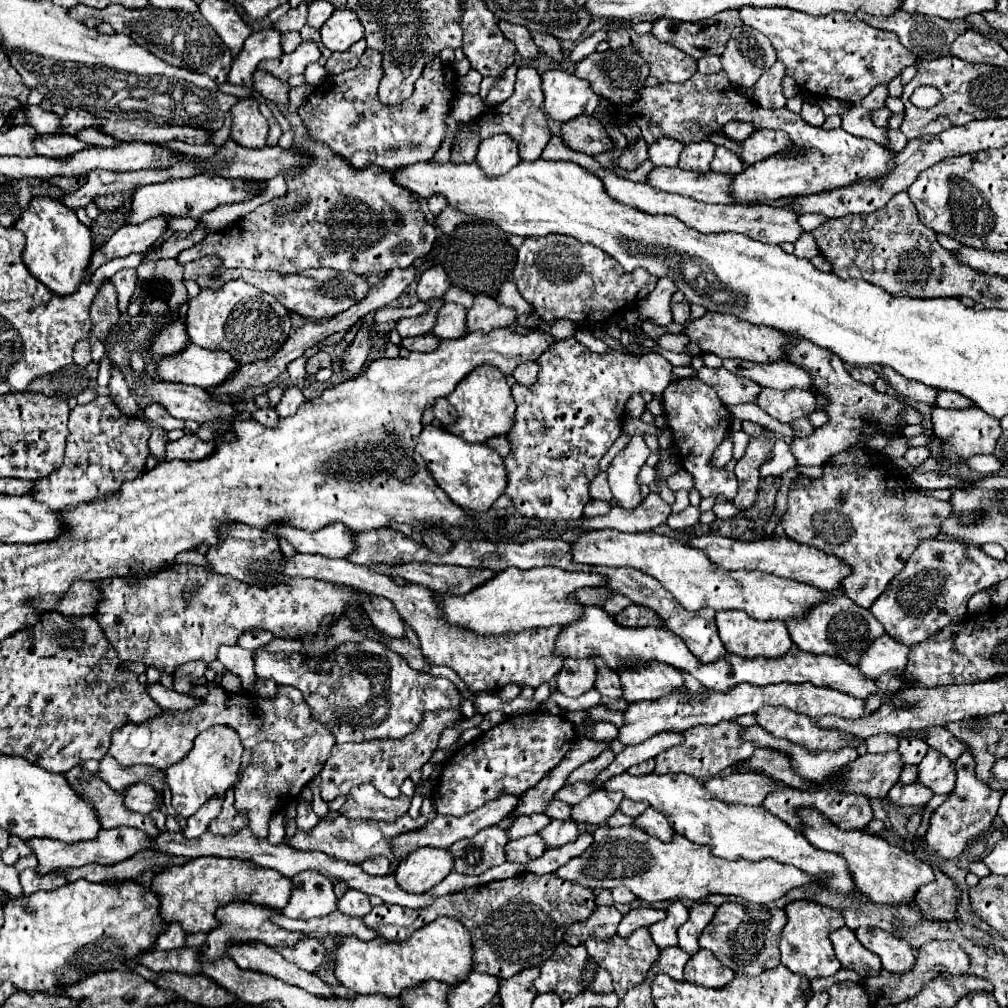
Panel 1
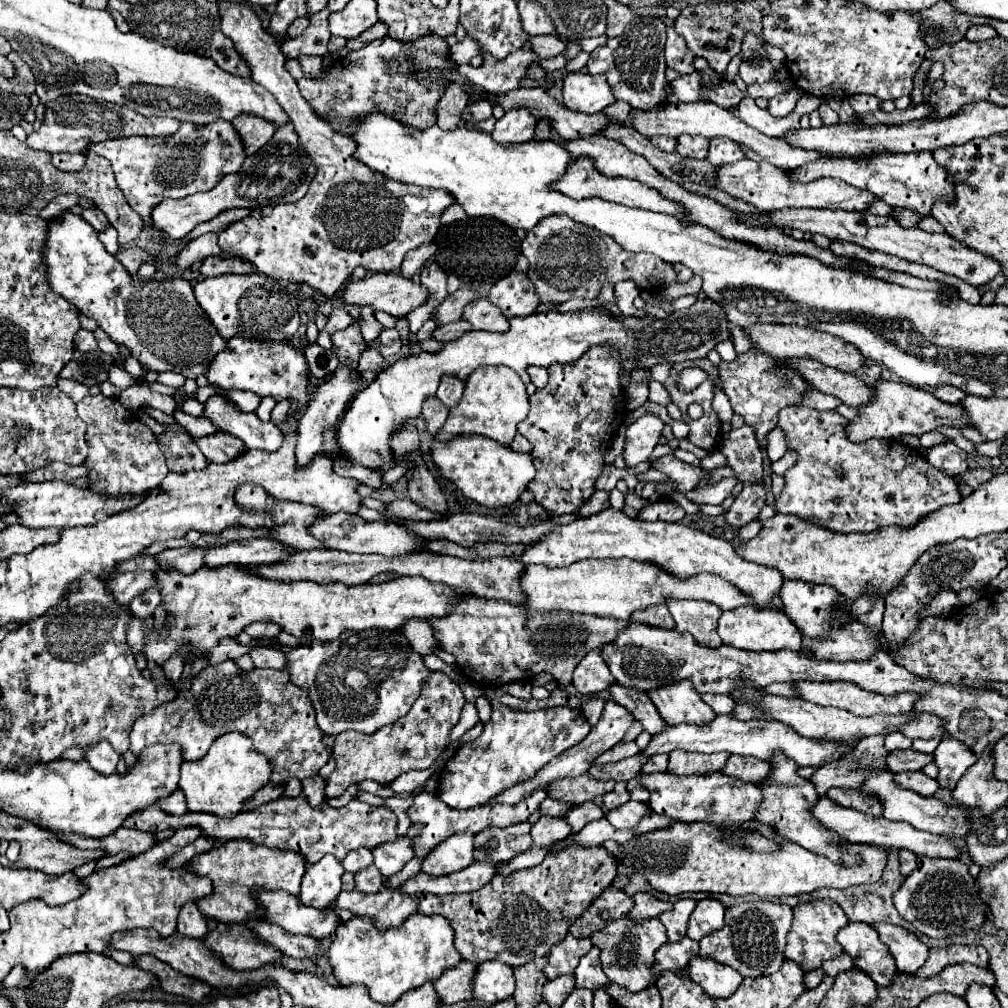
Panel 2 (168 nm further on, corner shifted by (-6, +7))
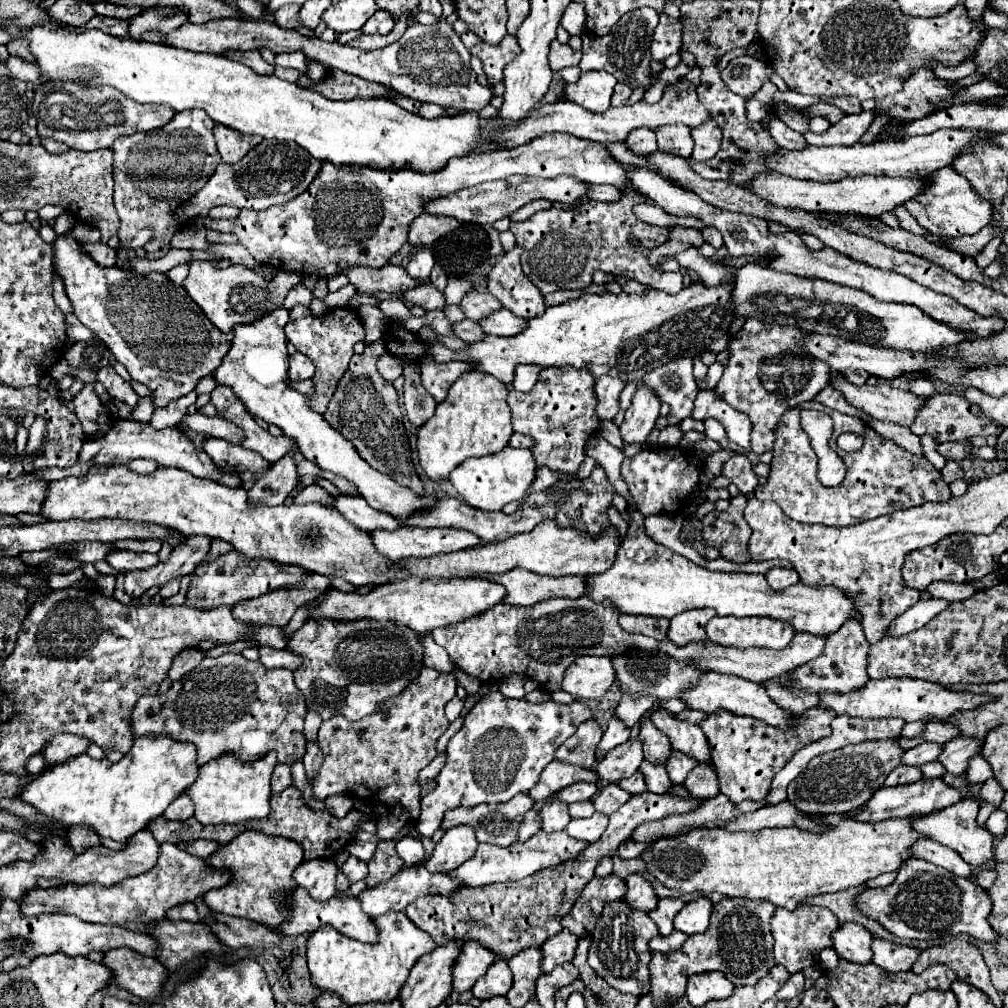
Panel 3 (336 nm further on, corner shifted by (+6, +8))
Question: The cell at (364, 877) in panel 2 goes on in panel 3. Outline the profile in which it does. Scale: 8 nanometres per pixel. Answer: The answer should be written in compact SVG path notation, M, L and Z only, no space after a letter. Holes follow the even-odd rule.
M350 856L350 858L344 862L342 872L346 874L346 878L348 878L350 882L358 882L358 880L366 880L366 876L368 876L368 866L366 866L366 862L358 860L356 856Z

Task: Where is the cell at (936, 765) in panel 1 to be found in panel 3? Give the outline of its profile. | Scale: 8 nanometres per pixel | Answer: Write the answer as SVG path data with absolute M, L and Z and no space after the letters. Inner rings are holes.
M952 738L946 744L942 744L942 752L938 756L938 762L946 768L950 774L964 774L968 768L968 760L982 748L980 740L974 738Z

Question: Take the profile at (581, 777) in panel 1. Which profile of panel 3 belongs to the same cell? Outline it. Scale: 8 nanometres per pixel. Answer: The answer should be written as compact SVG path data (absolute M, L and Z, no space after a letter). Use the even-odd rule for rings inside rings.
M612 718L610 724L608 724L608 728L606 728L606 732L604 732L604 736L602 736L602 740L600 740L600 744L598 744L596 756L604 756L612 748L616 748L622 742L626 742L628 738L630 738L630 730L622 722L618 722L616 718Z

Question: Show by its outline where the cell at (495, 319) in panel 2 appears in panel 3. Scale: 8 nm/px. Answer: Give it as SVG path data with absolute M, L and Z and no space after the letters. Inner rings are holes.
M500 308L492 312L490 316L478 320L478 326L482 328L484 334L494 334L494 336L516 336L520 328L524 328L524 318L512 316L512 312Z

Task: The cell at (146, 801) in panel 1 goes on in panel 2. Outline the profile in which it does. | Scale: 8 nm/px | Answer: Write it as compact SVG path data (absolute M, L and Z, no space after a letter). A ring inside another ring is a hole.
M176 789L176 793L172 793L170 797L158 801L156 805L158 805L162 811L172 813L172 815L184 815L184 813L188 811L188 807L186 807L186 797L184 797L184 793L182 793L180 789Z

